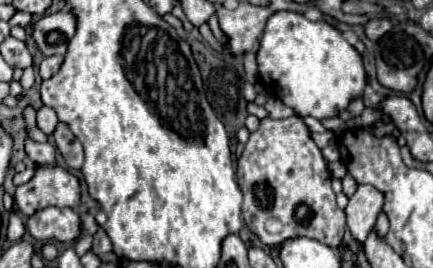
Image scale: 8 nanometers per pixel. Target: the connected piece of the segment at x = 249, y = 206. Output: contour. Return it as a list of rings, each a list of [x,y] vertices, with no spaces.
[[[290,116],[286,120],[264,118],[256,132],[250,134],[246,142],[244,154],[238,160],[238,184],[244,194],[242,216],[246,226],[268,246],[278,248],[282,240],[290,236],[310,236],[322,244],[338,248],[342,244],[342,236],[346,226],[344,210],[336,206],[336,194],[330,186],[330,172],[326,168],[326,160],[320,148],[310,138],[310,130],[300,116]]]

